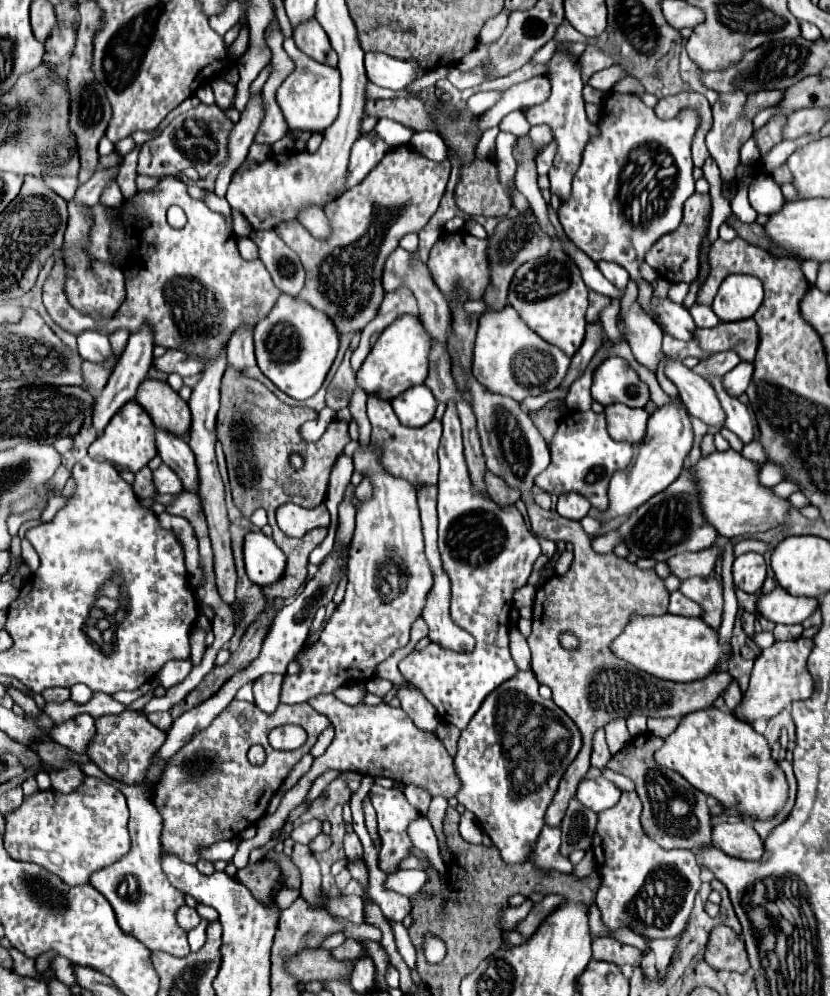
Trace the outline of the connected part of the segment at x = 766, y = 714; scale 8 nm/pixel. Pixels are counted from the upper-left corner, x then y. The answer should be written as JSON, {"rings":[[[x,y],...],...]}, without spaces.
{"rings":[[[796,638],[786,642],[774,642],[770,648],[762,650],[762,654],[756,658],[752,676],[750,676],[750,688],[746,690],[742,704],[736,708],[736,714],[752,722],[756,718],[772,718],[784,708],[788,708],[796,700],[806,700],[814,692],[814,680],[806,668],[808,654],[814,648],[812,638]]]}

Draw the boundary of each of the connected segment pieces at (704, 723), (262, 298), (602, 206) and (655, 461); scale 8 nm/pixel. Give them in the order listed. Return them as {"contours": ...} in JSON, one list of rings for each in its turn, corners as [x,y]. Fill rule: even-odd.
{"contours":[[[[716,706],[686,714],[654,760],[684,776],[696,790],[714,796],[726,810],[738,810],[744,820],[770,820],[786,802],[788,784],[782,768],[770,756],[766,738],[748,722]]],[[[162,178],[158,184],[158,190],[152,192],[138,192],[134,198],[130,198],[132,206],[140,212],[138,216],[132,216],[126,212],[126,208],[118,210],[118,220],[126,232],[126,240],[132,248],[132,256],[136,258],[136,248],[142,248],[142,264],[146,268],[140,268],[140,272],[126,280],[126,300],[110,320],[94,320],[76,308],[72,308],[64,294],[64,280],[66,280],[66,266],[62,262],[62,254],[56,254],[56,264],[44,284],[44,306],[50,312],[52,320],[62,326],[64,330],[72,334],[80,334],[82,330],[98,330],[104,336],[112,334],[118,328],[126,328],[130,332],[136,332],[142,324],[150,324],[154,330],[154,342],[156,346],[174,348],[174,350],[186,350],[186,354],[198,354],[198,358],[206,358],[206,366],[222,354],[226,348],[230,334],[238,330],[238,326],[256,326],[274,306],[274,302],[280,296],[280,290],[274,286],[268,270],[260,260],[246,262],[238,254],[238,244],[232,228],[226,224],[226,218],[214,210],[210,210],[204,202],[190,198],[188,188],[184,182],[176,178]],[[176,204],[186,212],[186,226],[184,228],[172,228],[166,222],[166,210]]],[[[616,92],[606,98],[602,112],[600,134],[584,150],[582,166],[572,182],[572,196],[560,208],[560,224],[566,236],[594,262],[616,262],[628,270],[632,282],[640,284],[640,264],[646,252],[660,236],[678,228],[682,206],[694,194],[690,148],[700,116],[686,108],[672,120],[660,120],[636,94]],[[642,146],[652,146],[652,152],[646,152],[652,156],[644,166],[632,160],[632,152]]],[[[672,400],[670,404],[656,408],[654,414],[648,418],[648,432],[644,440],[634,444],[634,458],[630,466],[622,472],[616,472],[614,478],[610,480],[610,490],[608,490],[610,506],[606,512],[600,514],[602,522],[630,514],[652,496],[666,490],[680,476],[684,460],[692,450],[692,442],[694,442],[694,434],[692,434],[690,414],[680,404],[680,400]]]]}

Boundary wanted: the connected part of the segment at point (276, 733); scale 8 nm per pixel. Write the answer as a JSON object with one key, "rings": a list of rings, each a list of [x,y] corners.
{"rings":[[[280,726],[270,732],[270,746],[276,750],[296,750],[306,742],[306,732],[300,726]]]}

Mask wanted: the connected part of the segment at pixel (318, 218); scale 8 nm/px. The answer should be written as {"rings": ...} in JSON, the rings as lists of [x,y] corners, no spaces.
{"rings":[[[306,208],[300,214],[300,224],[318,240],[326,240],[330,238],[332,230],[330,230],[330,222],[326,218],[326,214],[318,208]]]}

